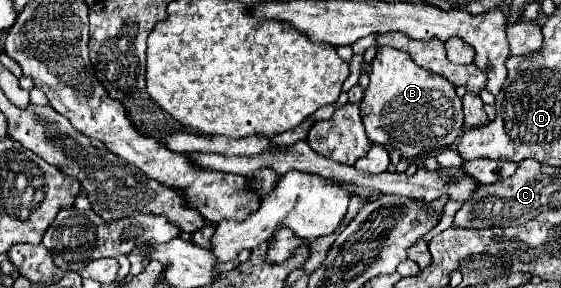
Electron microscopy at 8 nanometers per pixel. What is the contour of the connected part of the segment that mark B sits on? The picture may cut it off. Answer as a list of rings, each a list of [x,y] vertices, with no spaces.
[[[383,46],[383,48],[377,48],[377,56],[371,62],[369,80],[371,82],[365,90],[359,106],[361,106],[361,118],[365,124],[367,138],[373,144],[397,148],[401,154],[401,160],[413,160],[419,156],[423,160],[435,158],[441,150],[453,148],[457,144],[457,140],[463,132],[463,110],[461,110],[461,100],[455,94],[455,86],[449,84],[445,78],[419,68],[407,52]]]

